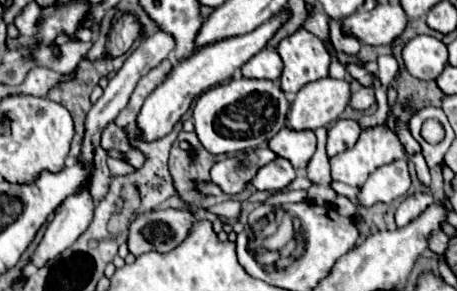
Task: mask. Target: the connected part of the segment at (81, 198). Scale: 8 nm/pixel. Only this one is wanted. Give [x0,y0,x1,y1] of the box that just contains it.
[33,185,95,267]

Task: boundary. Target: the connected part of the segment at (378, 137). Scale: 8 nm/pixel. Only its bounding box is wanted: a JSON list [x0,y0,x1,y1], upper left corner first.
[331,123,431,187]

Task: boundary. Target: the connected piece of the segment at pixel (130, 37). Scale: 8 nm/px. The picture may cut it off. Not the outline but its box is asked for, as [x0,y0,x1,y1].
[107,11,141,57]

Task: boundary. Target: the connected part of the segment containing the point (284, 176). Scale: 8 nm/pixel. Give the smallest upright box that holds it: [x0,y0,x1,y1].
[251,157,295,191]

